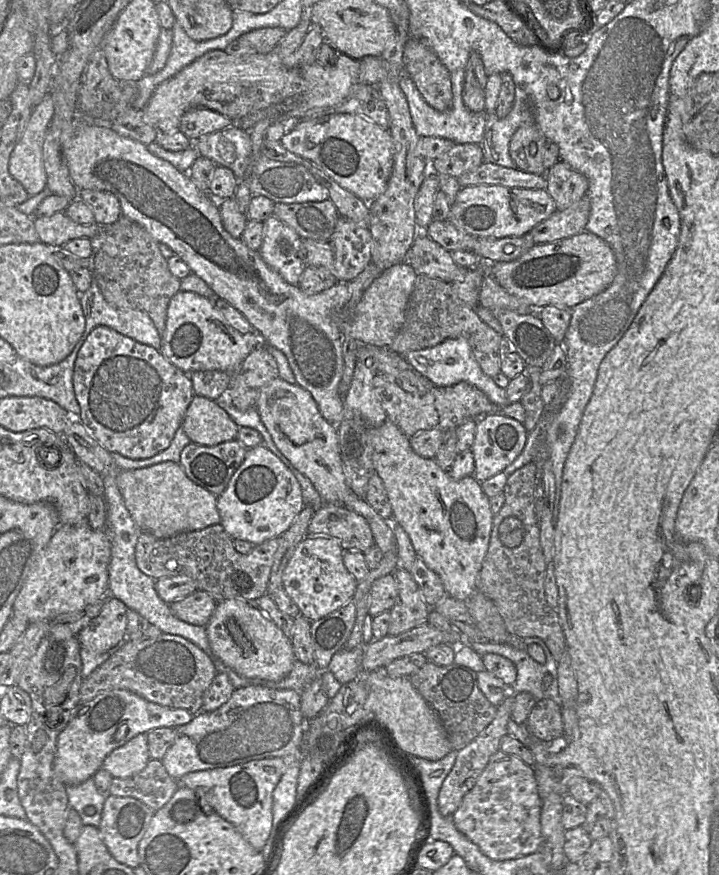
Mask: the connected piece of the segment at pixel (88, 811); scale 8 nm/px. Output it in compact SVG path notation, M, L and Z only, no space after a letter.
M93 777L77 785L66 785L66 793L69 806L79 813L83 825L99 829L106 797L98 792Z

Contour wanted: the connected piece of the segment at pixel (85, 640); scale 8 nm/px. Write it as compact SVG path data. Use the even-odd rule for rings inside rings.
M115 597L105 599L99 615L77 635L81 647L95 653L117 649L127 637L128 608Z

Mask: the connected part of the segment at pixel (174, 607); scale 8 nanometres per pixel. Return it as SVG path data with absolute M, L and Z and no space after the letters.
M196 590L170 604L172 614L191 625L206 627L218 602L207 592Z

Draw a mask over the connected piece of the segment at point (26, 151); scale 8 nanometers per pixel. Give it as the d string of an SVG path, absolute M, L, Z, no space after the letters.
M48 93L33 108L23 136L10 155L9 172L30 196L42 192L47 184L43 146L53 114L54 103Z

